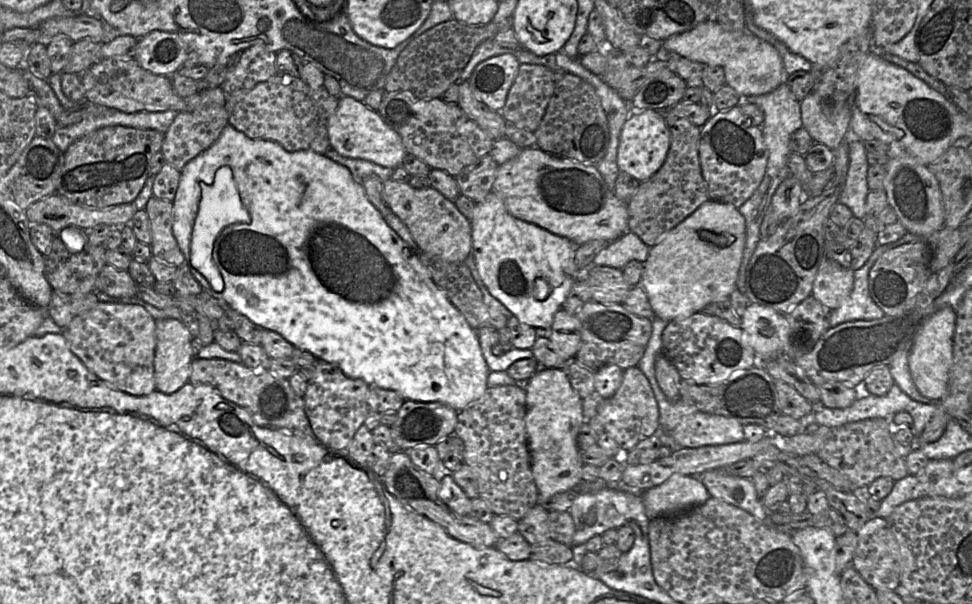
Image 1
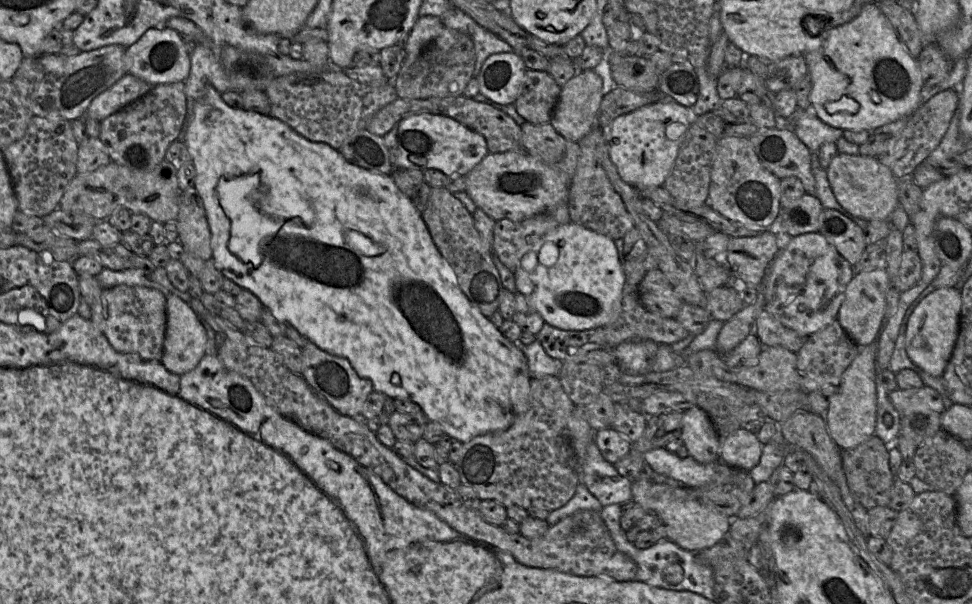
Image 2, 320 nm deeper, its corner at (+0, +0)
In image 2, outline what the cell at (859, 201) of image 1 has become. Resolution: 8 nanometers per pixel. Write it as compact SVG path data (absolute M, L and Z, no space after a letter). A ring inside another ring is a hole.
M816 152L811 153L811 170L815 179L815 196L818 198L823 208L835 209L841 212L864 230L868 225L868 221L852 215L837 201L830 187L826 170L824 170L818 162Z

